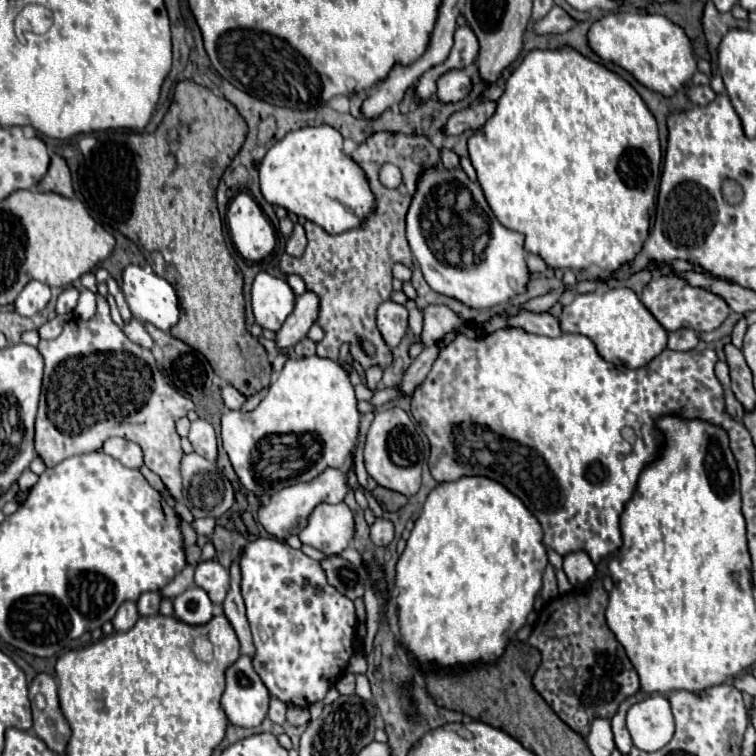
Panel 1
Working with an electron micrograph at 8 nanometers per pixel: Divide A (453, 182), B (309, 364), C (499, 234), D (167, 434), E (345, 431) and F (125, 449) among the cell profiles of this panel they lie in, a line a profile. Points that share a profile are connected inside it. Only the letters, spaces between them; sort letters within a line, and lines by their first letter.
A C
B E
D
F

